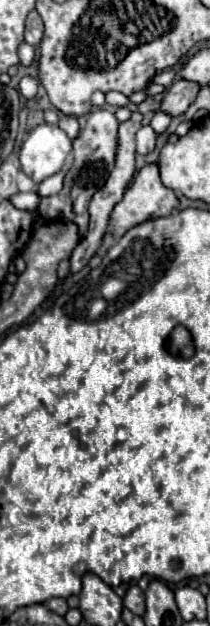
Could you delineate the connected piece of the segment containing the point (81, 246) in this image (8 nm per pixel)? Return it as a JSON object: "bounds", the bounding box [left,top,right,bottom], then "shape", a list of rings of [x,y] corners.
{"bounds":[70,110,142,274],"shape":[[[134,110],[134,114],[132,114],[130,120],[126,120],[126,122],[120,124],[116,166],[114,166],[110,178],[106,180],[106,184],[104,184],[104,186],[92,196],[92,200],[90,200],[90,206],[88,206],[88,212],[90,212],[90,230],[88,230],[88,234],[84,236],[84,242],[78,242],[78,246],[74,248],[74,252],[72,252],[72,256],[70,256],[70,274],[80,272],[80,270],[88,264],[88,260],[96,254],[96,250],[100,248],[100,244],[102,244],[102,238],[104,238],[104,234],[106,234],[106,230],[108,230],[108,226],[110,226],[110,214],[112,214],[114,206],[122,200],[122,196],[124,196],[124,192],[126,192],[126,188],[128,188],[128,184],[130,184],[130,180],[132,180],[132,176],[134,176],[134,172],[136,172],[136,168],[134,168],[134,156],[136,156],[136,142],[134,142],[134,136],[136,136],[136,132],[138,132],[140,126],[142,126],[142,114],[140,114],[138,110]]]}

